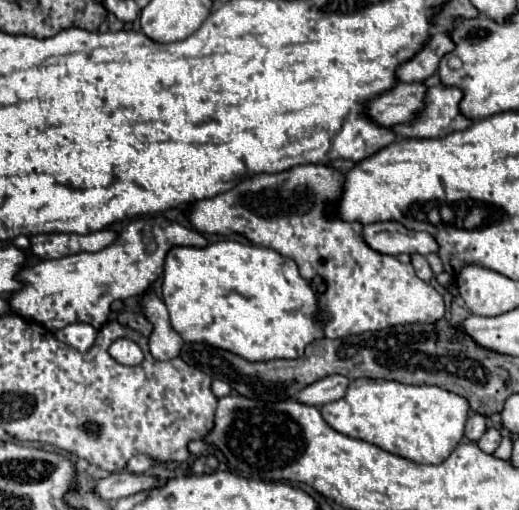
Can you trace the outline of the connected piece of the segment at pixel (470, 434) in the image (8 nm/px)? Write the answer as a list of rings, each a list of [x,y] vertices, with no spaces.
[[[474,413],[468,423],[466,423],[466,429],[464,429],[464,437],[468,441],[478,441],[482,435],[486,433],[486,419],[478,413]]]

